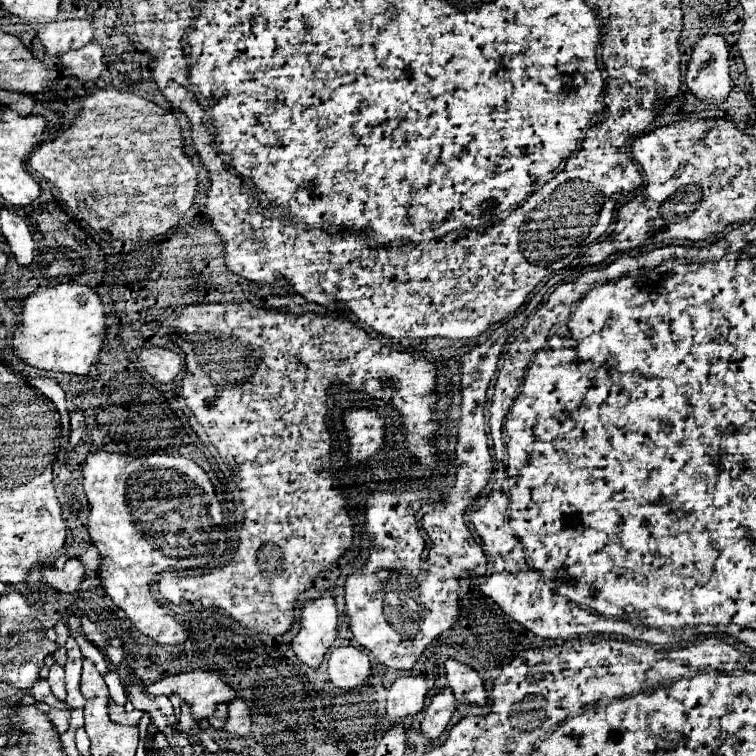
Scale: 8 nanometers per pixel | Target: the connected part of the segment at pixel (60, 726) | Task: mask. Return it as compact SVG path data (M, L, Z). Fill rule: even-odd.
M50 708L48 716L50 716L52 724L56 726L56 732L58 732L58 734L64 734L64 732L70 728L70 716L72 716L72 712L70 712L70 710L58 710L58 708Z

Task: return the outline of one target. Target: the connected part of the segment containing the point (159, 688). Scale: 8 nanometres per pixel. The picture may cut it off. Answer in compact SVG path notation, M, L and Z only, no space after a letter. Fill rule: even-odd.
M192 670L178 676L166 676L144 688L144 692L152 696L176 694L182 704L190 706L194 720L208 718L216 710L216 704L234 698L232 688L226 686L226 682L220 678L220 672L206 670Z

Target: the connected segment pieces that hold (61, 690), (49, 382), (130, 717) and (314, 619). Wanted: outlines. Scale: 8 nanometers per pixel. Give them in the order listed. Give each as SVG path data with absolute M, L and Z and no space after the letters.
M54 664L50 668L50 676L48 676L48 684L52 688L52 694L58 698L58 700L66 700L66 688L64 688L64 668Z
M28 378L28 382L34 386L34 388L38 388L56 408L58 408L58 412L60 412L60 416L62 416L62 432L64 432L64 436L68 436L68 432L70 432L70 416L68 416L68 410L66 410L66 398L64 398L64 392L62 392L62 388L58 386L58 382L56 380L52 380L52 378Z
M108 700L108 716L114 724L134 724L138 726L140 724L140 718L144 716L144 712L140 710L132 710L132 712L126 712L124 706L118 706L114 700Z
M330 590L302 608L302 628L292 640L292 650L306 666L318 668L338 634L338 612Z

